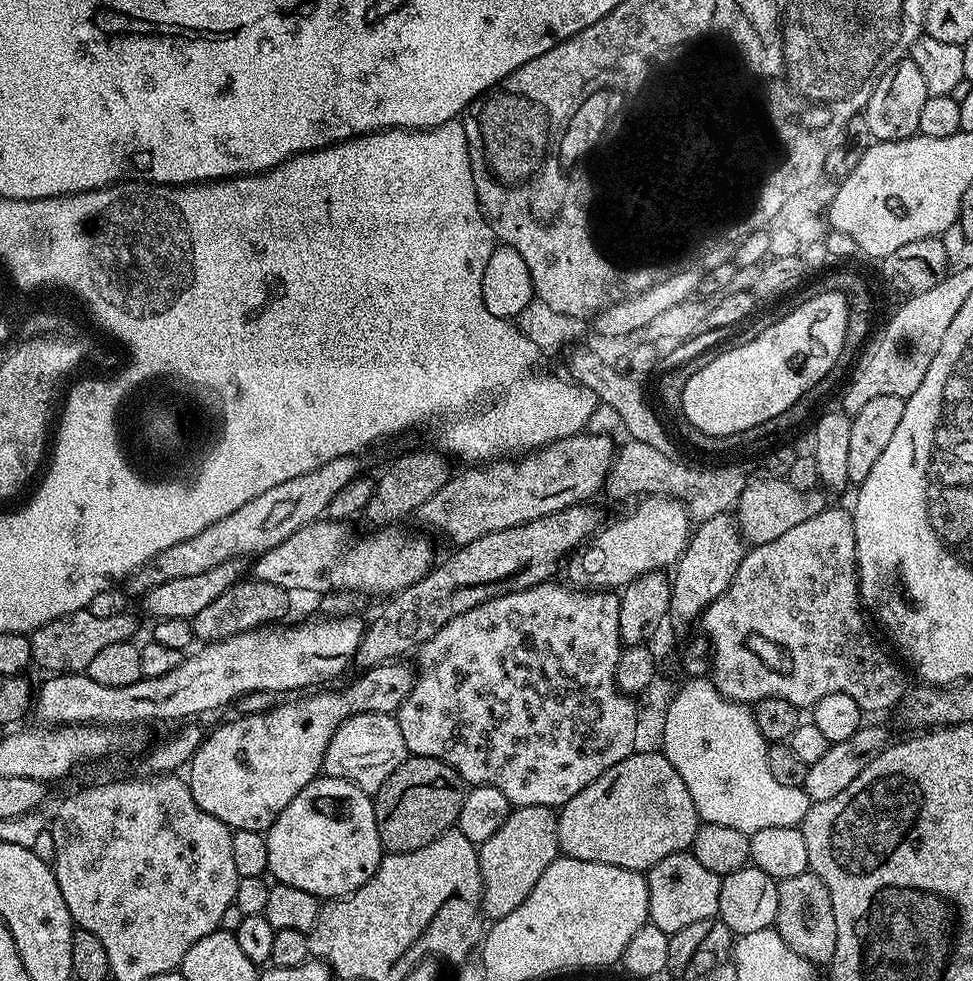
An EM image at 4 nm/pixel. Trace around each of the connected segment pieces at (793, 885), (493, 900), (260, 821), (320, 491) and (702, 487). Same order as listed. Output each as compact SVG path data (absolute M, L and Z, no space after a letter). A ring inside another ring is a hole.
M809 870L781 880L779 885L778 914L774 925L777 934L784 939L786 946L790 946L790 950L794 950L794 954L802 954L802 958L811 964L831 965L834 946L838 942L838 926L834 926L834 906L830 906L830 890L826 890L826 882Z
M546 806L513 807L506 822L502 822L502 826L498 826L498 830L494 830L486 842L478 845L478 866L484 883L480 907L489 921L501 920L506 918L506 914L518 910L518 906L526 902L526 894L530 894L538 878L542 878L542 870L546 870L546 866L561 855L557 815L556 808Z
M389 662L361 671L357 680L349 682L345 688L336 688L333 692L316 692L292 698L289 704L277 703L266 714L253 716L237 715L236 720L228 720L209 731L200 744L200 749L193 754L187 765L186 783L190 794L194 794L194 802L206 810L206 814L214 814L223 824L238 831L256 831L263 833L276 821L278 814L290 806L292 799L298 795L308 783L321 775L324 767L326 746L330 738L350 718L359 712L387 712L394 714L402 706L416 685L414 672L404 662Z
M359 455L339 456L318 466L318 470L310 470L310 474L290 478L290 482L265 490L258 494L258 498L250 498L250 502L238 506L234 514L226 514L226 518L218 518L218 522L206 526L202 534L194 534L194 538L186 538L186 542L178 542L178 546L159 552L149 564L142 565L127 577L126 585L138 598L162 582L194 578L194 574L206 574L206 570L214 570L214 566L222 566L222 562L255 558L266 550L274 550L274 546L278 546L278 542L286 542L294 530L302 530L302 526L314 523L327 513L334 494L338 494L346 482L361 475L360 459Z
M625 439L625 444L615 449L608 477L604 479L603 495L612 500L624 500L627 496L672 496L679 500L693 521L714 518L718 514L728 512L736 503L736 499L746 490L750 473L743 468L743 463L724 464L721 468L695 468L692 464L683 464L675 455L667 456L662 450L654 450L654 446L646 446L646 442Z

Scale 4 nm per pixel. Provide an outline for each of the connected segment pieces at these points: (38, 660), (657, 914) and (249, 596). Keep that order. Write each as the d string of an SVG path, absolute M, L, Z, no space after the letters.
M93 610L66 614L38 626L30 633L32 641L32 662L38 669L45 668L48 674L84 674L90 666L90 658L114 642L131 641L136 632L136 620L128 612L112 612L109 616L99 616Z
M691 851L675 852L662 858L662 862L648 869L646 879L648 881L648 919L654 926L658 926L658 930L671 934L682 930L682 926L690 926L690 922L711 920L718 913L721 877L706 870L706 866L702 866L702 862L698 862L698 858L694 858Z
M243 578L231 584L214 602L210 602L198 614L192 616L192 635L197 641L211 642L234 638L243 632L252 632L256 628L267 628L275 625L288 612L289 593L283 588L274 586L274 582Z

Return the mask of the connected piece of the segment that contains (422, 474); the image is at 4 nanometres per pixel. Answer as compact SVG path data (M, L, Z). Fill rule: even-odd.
M443 451L436 452L408 452L400 456L380 477L375 477L376 489L370 502L364 507L363 519L368 519L372 526L390 526L400 522L403 516L411 517L420 509L422 502L430 498L442 486L446 486L450 475L449 457Z

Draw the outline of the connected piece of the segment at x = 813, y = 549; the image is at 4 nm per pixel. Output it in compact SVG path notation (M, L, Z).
M847 507L823 508L774 542L749 547L728 589L704 611L702 632L712 649L710 679L726 699L749 706L762 698L786 698L795 708L808 710L826 694L850 694L861 713L895 709L906 695L904 672L884 653L867 623L856 575L851 511Z

